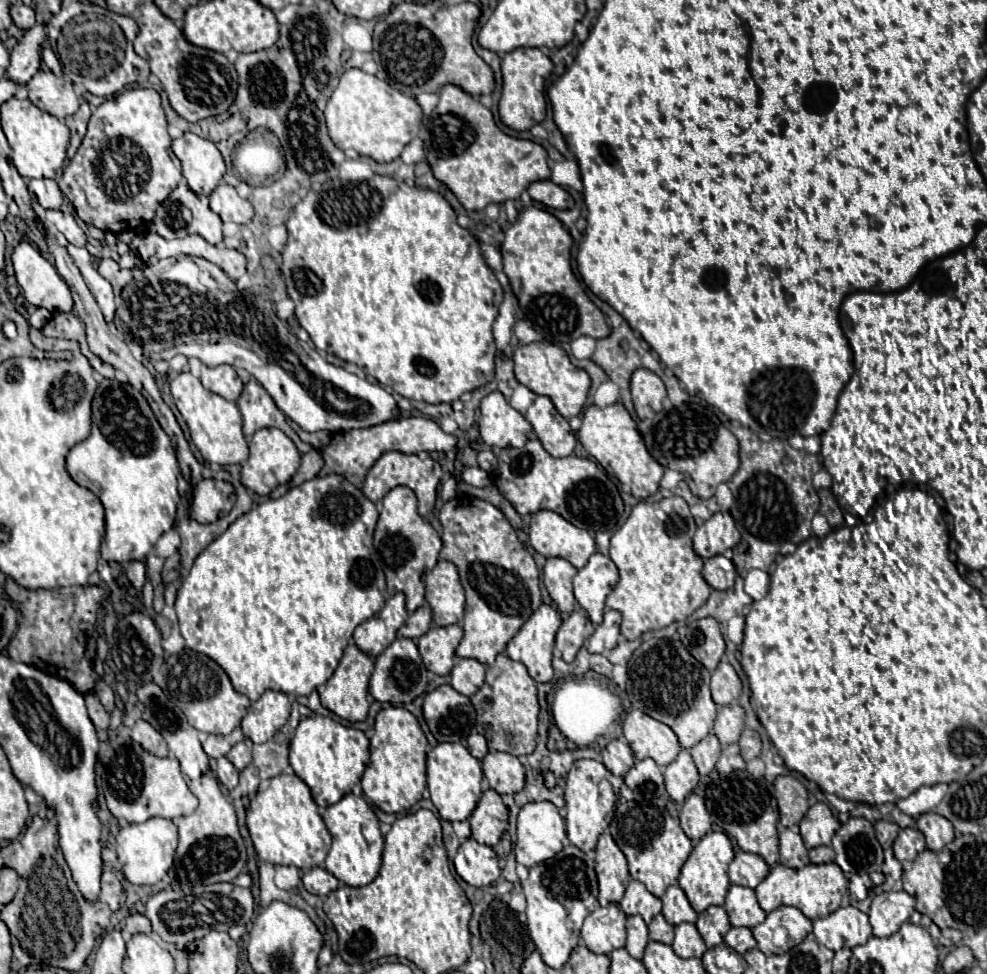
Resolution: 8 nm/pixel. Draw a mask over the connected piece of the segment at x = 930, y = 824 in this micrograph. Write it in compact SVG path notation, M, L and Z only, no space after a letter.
M923 813L917 817L917 829L925 835L927 847L931 851L941 851L947 843L953 841L953 825L939 813Z

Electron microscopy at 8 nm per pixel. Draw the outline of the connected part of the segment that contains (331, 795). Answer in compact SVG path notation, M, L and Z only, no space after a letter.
M311 715L303 719L289 745L289 765L293 767L295 775L301 777L307 787L311 789L311 795L319 809L325 809L333 803L337 803L343 795L351 793L353 785L359 783L365 765L369 759L369 739L363 731L345 727L331 717L323 715Z

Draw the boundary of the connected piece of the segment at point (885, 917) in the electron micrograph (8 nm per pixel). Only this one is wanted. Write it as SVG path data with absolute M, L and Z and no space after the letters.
M889 891L873 897L869 923L875 937L889 937L911 917L915 911L915 897L905 891Z

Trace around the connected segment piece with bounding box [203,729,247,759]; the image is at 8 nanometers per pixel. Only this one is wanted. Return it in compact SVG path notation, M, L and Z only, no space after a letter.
M234 729L229 735L207 735L203 749L211 759L219 759L226 756L231 747L239 742L246 742L245 735L241 733L241 729Z

